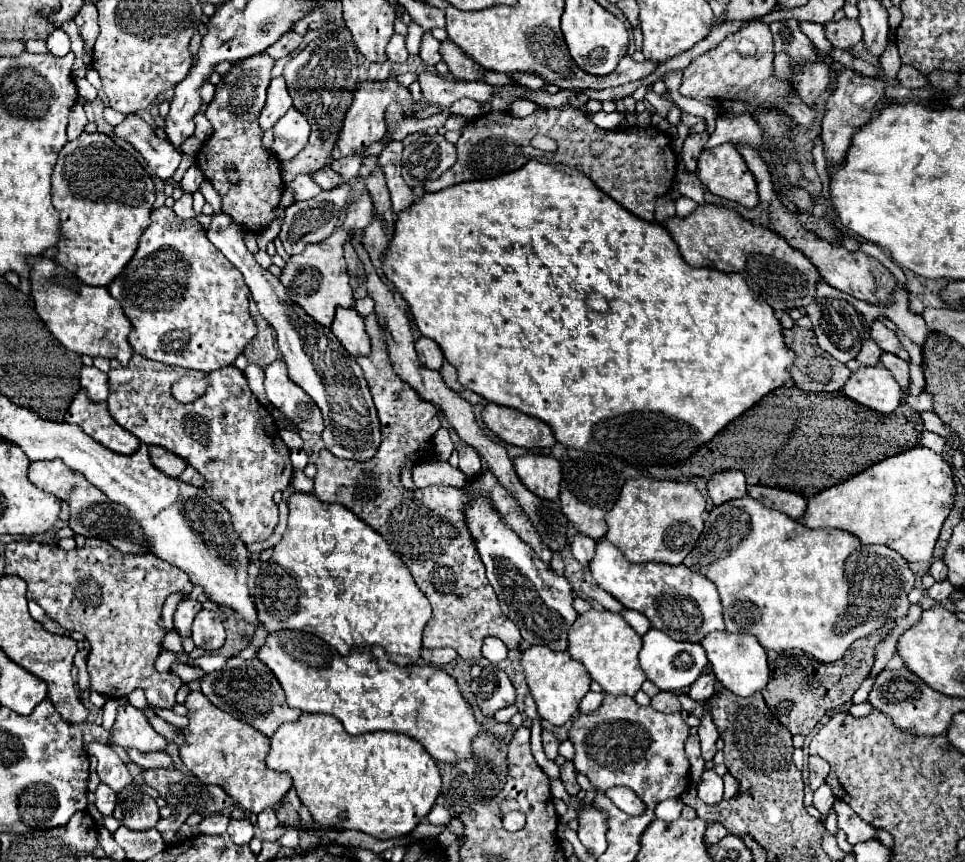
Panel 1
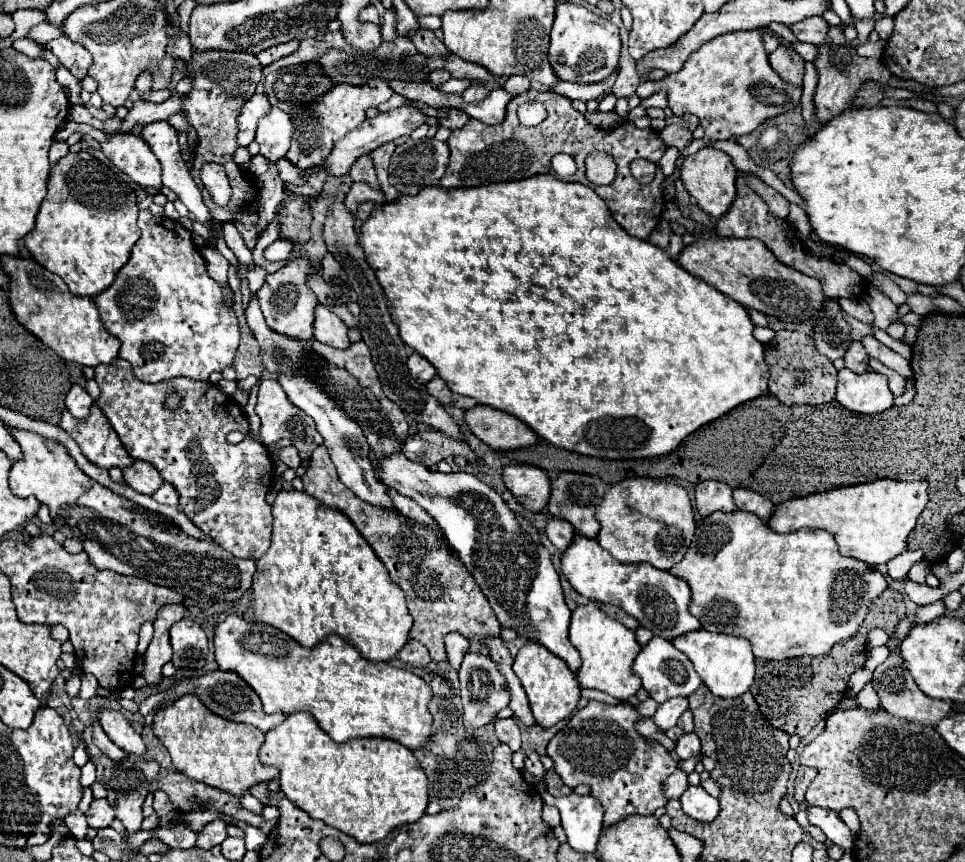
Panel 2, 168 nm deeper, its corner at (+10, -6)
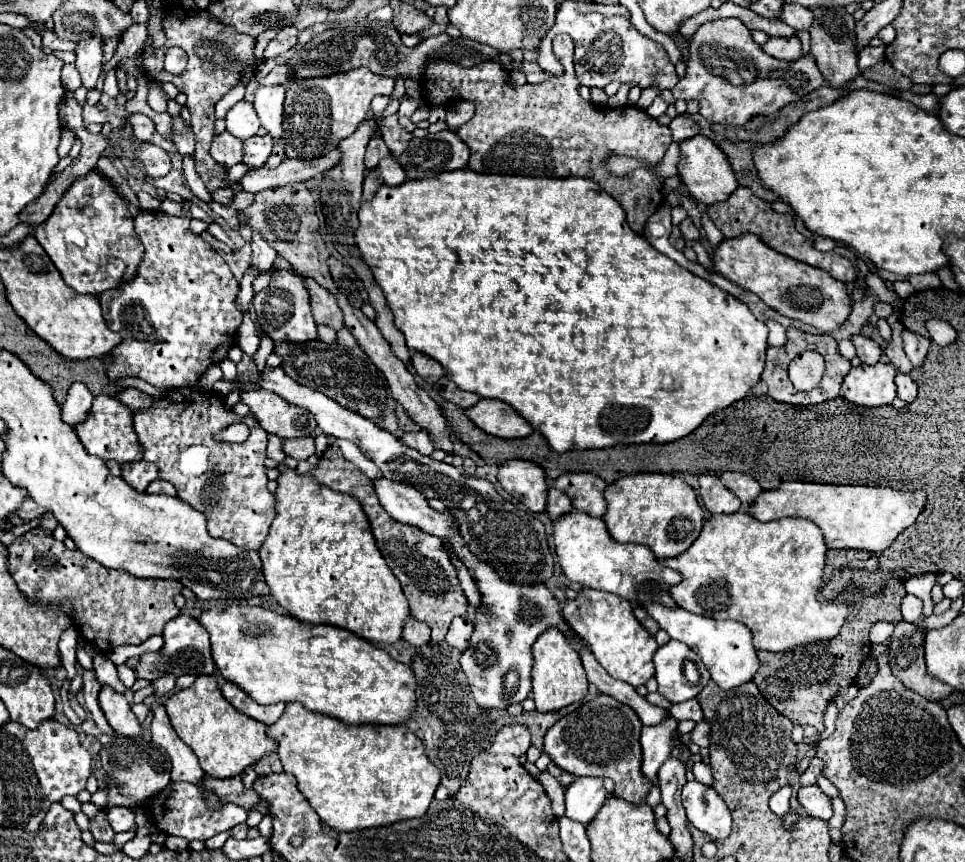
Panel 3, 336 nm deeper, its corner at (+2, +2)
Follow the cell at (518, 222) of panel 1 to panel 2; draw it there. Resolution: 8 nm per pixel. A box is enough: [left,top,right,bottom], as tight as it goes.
[360,175,768,459]

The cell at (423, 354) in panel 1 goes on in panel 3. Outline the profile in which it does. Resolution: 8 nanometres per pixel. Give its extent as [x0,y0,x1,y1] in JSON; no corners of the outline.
[412,353,444,383]

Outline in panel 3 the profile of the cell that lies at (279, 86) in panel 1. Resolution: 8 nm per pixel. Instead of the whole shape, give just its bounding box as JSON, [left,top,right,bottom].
[226,101,260,141]

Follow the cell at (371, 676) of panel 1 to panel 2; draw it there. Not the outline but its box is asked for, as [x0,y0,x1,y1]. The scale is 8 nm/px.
[214,615,434,751]

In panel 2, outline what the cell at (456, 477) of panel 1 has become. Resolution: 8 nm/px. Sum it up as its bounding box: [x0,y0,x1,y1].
[380,453,580,671]

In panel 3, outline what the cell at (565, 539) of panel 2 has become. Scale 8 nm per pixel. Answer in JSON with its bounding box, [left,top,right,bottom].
[546,487,572,519]

